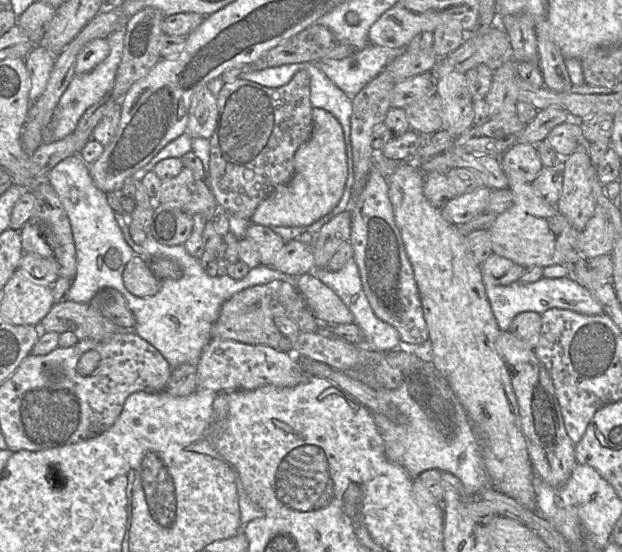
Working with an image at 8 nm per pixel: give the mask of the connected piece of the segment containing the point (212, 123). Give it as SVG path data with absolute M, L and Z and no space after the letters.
M203 86L191 98L186 133L192 138L210 139L217 124L216 95Z

